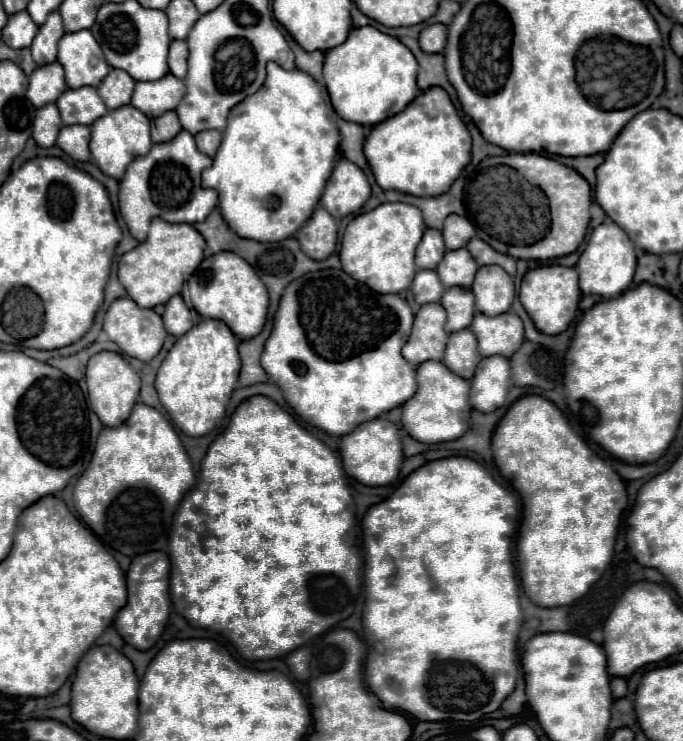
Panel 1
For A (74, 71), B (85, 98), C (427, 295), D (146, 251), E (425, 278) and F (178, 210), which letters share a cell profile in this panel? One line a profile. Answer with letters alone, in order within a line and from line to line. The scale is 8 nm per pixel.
A
B
C E
D
F

